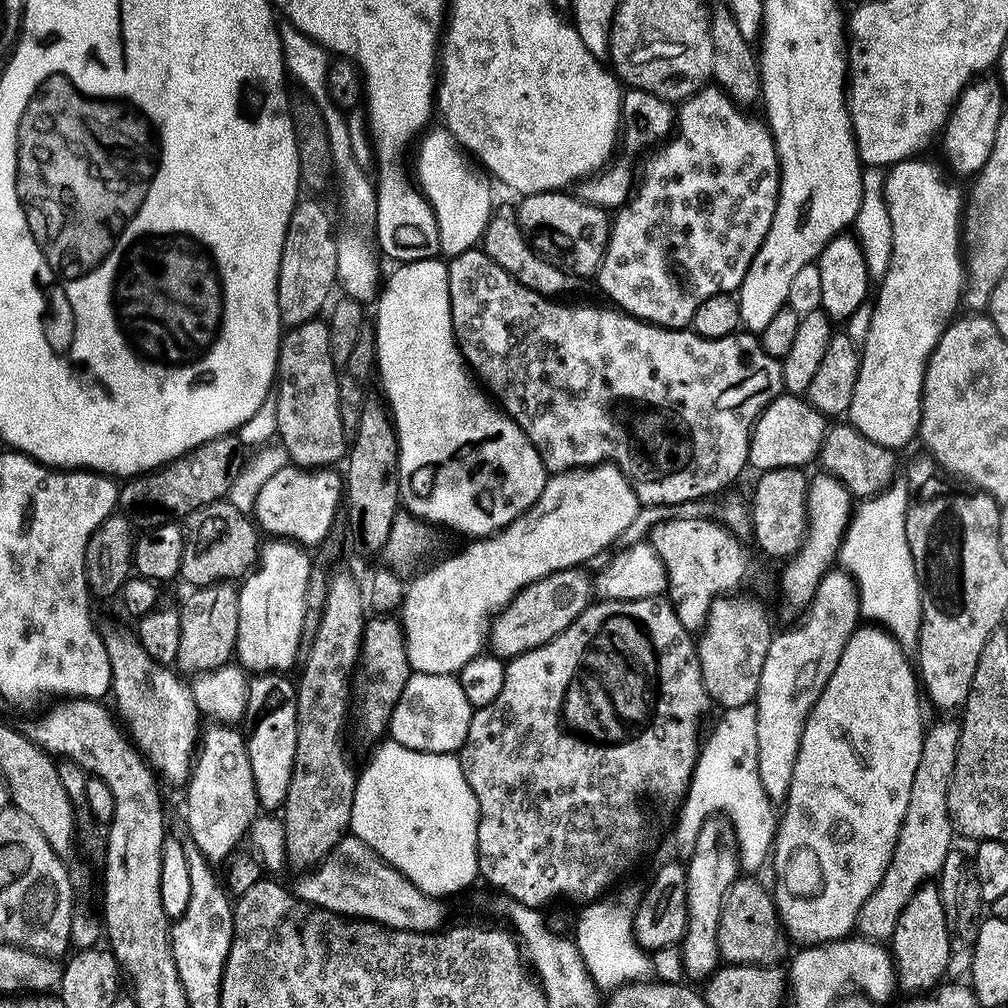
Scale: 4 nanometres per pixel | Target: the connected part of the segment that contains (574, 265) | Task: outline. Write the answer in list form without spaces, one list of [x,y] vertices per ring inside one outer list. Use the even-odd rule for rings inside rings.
[[[557,190],[523,197],[516,208],[516,221],[535,252],[543,253],[553,262],[559,261],[574,276],[595,277],[608,245],[610,216],[605,209],[568,194]]]

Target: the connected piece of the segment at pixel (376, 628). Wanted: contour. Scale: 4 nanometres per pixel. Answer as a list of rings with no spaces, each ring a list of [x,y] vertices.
[[[372,614],[364,621],[364,637],[360,643],[360,662],[354,673],[358,681],[360,728],[368,736],[385,735],[391,712],[403,687],[413,674],[410,658],[406,658],[403,623],[395,615]]]

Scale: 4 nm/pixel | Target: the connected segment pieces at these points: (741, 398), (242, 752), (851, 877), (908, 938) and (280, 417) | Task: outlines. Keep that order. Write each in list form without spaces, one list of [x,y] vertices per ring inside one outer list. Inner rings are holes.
[[[479,247],[451,257],[447,265],[452,329],[456,335],[456,345],[464,356],[464,362],[474,373],[475,379],[495,397],[499,407],[524,431],[526,438],[530,438],[534,450],[538,450],[549,473],[570,472],[573,468],[587,468],[609,460],[632,481],[641,505],[673,506],[672,504],[688,504],[691,500],[700,500],[703,496],[720,491],[727,484],[734,483],[743,474],[744,468],[749,467],[748,447],[752,437],[752,426],[768,403],[784,392],[781,361],[768,354],[755,335],[737,330],[731,336],[711,340],[691,330],[662,328],[659,324],[637,320],[635,316],[612,306],[599,308],[596,304],[564,304],[568,302],[560,298],[543,296],[522,286]]]
[[[212,722],[208,725],[200,737],[192,775],[186,781],[188,805],[184,808],[184,816],[188,819],[188,832],[194,847],[209,862],[224,862],[240,848],[239,844],[247,837],[261,807],[256,797],[254,770],[250,770],[245,733],[231,723]]]
[[[880,626],[864,627],[857,627],[856,632],[846,642],[846,650],[842,650],[842,658],[834,674],[830,674],[830,682],[826,682],[818,702],[810,710],[808,721],[802,730],[802,742],[798,746],[798,758],[794,762],[790,790],[782,802],[784,813],[779,813],[776,838],[772,842],[770,869],[772,868],[773,874],[776,875],[776,888],[774,887],[776,909],[789,941],[796,943],[797,940],[797,945],[800,946],[829,944],[831,940],[843,940],[855,929],[856,919],[866,898],[874,894],[878,882],[882,882],[886,874],[886,866],[890,866],[890,858],[898,842],[902,818],[906,818],[906,802],[910,802],[910,786],[914,786],[914,770],[918,770],[918,758],[922,758],[926,723],[924,724],[923,718],[920,717],[922,692],[918,687],[918,676],[914,671],[913,661],[891,632]]]
[[[935,883],[921,884],[920,889],[906,902],[902,914],[898,918],[898,926],[892,932],[890,951],[896,966],[896,978],[901,989],[905,988],[908,994],[923,994],[936,987],[945,979],[944,971],[948,968],[948,959],[952,956],[954,936],[950,931],[950,923],[943,909],[942,898]]]
[[[323,319],[302,322],[283,333],[280,359],[276,361],[274,393],[277,396],[276,436],[289,461],[297,468],[339,465],[345,459],[350,440],[342,426],[338,406],[338,365],[332,361],[330,334]]]

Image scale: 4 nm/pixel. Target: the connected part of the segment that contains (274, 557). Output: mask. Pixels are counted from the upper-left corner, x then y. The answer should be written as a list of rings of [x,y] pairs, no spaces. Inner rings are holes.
[[[272,538],[267,541],[261,547],[258,553],[258,563],[255,569],[243,577],[242,583],[239,585],[238,591],[240,597],[238,598],[238,638],[236,639],[236,650],[234,653],[235,659],[239,661],[241,665],[249,673],[252,674],[284,674],[289,670],[288,667],[293,667],[296,664],[296,655],[298,654],[299,639],[302,637],[302,622],[304,612],[304,599],[306,598],[308,580],[311,578],[314,571],[314,564],[312,560],[307,556],[305,549],[301,545],[297,544],[295,540],[285,540],[283,538]]]

